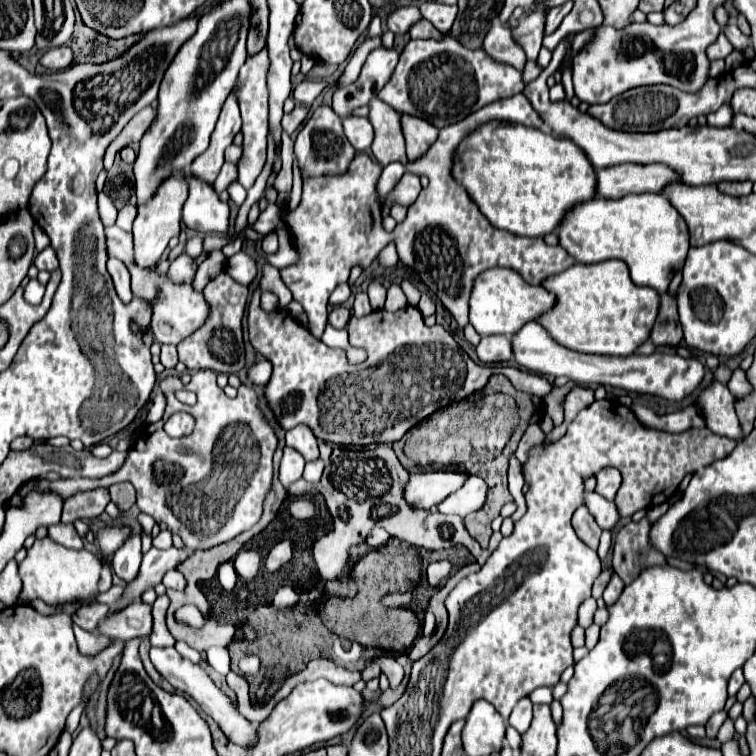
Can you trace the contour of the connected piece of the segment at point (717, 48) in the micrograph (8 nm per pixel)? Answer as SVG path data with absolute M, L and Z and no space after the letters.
M720 34L720 36L718 36L718 40L716 40L708 50L706 50L706 56L708 56L710 60L718 60L718 58L726 58L732 50L734 50L734 48L732 48L732 44L730 44L730 42L726 42L724 34Z

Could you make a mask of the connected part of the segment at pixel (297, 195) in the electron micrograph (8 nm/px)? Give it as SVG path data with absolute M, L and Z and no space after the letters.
M295 158L293 162L293 185L291 190L291 200L284 215L289 214L290 212L292 212L292 210L294 210L298 206L301 200L301 195L302 195L302 178L297 160Z

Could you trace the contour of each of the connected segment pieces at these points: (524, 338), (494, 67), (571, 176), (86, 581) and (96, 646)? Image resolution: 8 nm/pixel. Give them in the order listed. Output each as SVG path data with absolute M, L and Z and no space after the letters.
M526 322L518 334L512 336L512 352L514 360L526 370L544 374L544 376L568 376L576 384L604 384L614 388L624 388L630 392L646 392L656 394L668 400L682 400L690 392L694 392L704 378L704 364L694 358L682 358L677 354L656 352L650 356L596 356L596 354L580 354L568 350L554 342L550 334L538 322Z
M448 30L440 40L410 40L400 54L390 82L380 90L378 98L390 104L396 112L412 114L428 120L436 128L444 128L460 122L490 102L510 98L522 90L524 82L520 70L492 60L484 48L470 50L462 46Z
M490 120L474 128L464 138L464 142L456 148L452 174L492 226L514 232L518 236L538 238L554 232L570 206L596 196L596 170L590 166L586 154L572 140L546 134L540 128L528 128L502 120Z
M42 538L32 544L24 562L20 562L20 578L24 582L18 604L24 600L44 600L46 604L64 604L76 600L92 600L96 592L96 584L100 580L100 560L88 550L72 550L56 544L52 538Z
M74 623L72 627L75 634L78 650L83 655L97 655L102 650L106 650L108 646L112 646L112 642L114 642L112 638L99 635L94 632L87 632Z

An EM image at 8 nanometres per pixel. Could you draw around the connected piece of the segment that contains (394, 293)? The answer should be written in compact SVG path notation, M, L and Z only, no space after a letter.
M392 284L392 286L388 288L388 298L386 298L386 306L384 306L384 308L386 308L388 312L396 312L396 310L406 308L406 306L408 306L408 302L406 302L406 296L404 296L400 284Z

